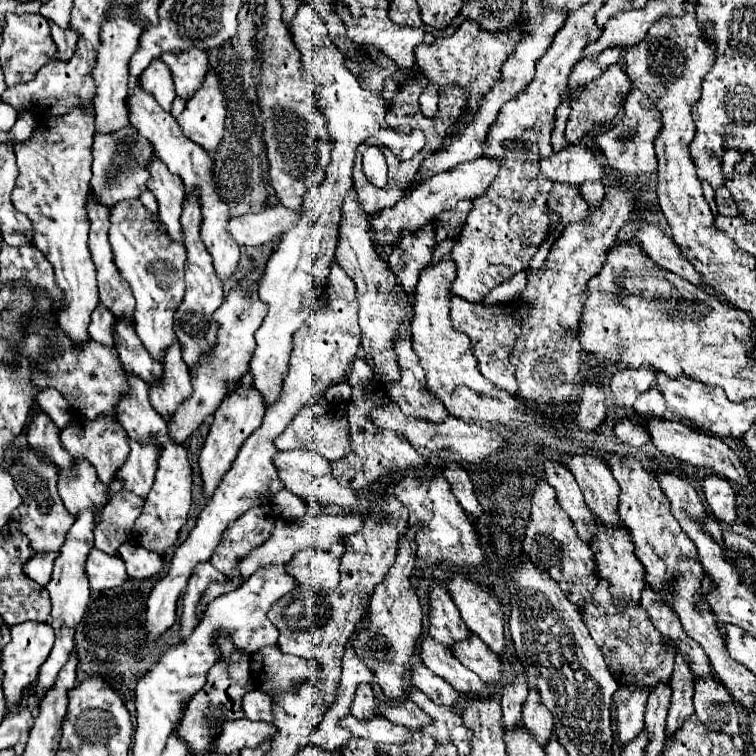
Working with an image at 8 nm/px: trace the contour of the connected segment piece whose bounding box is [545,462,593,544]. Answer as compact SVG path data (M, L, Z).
M551 462L545 464L545 472L547 482L557 492L557 504L567 512L579 540L585 540L589 544L589 536L593 536L593 514L589 512L589 508L585 508L583 494L579 490L579 484L575 482L575 476L571 474L571 470Z

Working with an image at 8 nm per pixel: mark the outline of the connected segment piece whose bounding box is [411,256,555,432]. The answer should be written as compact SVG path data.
M445 256L437 266L427 266L419 274L415 288L415 318L411 324L413 350L419 356L419 364L427 376L427 388L443 402L447 412L459 420L475 420L497 424L513 430L555 430L553 416L527 406L509 392L501 392L489 380L485 380L477 368L471 340L465 332L457 332L449 322L449 284L455 280L455 264L451 256Z

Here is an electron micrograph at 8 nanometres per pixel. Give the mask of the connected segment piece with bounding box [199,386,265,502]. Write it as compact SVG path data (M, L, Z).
M239 388L237 392L231 392L223 402L221 406L215 410L213 414L213 426L205 438L205 444L203 444L203 450L201 450L201 456L199 456L199 468L201 468L201 490L203 490L203 498L205 502L211 500L215 488L219 486L221 478L225 476L225 472L231 468L241 444L247 440L247 436L251 432L255 432L263 420L263 414L265 414L265 406L261 402L261 396L255 388Z

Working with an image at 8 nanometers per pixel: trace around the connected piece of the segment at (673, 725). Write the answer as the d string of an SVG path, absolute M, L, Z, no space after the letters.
M677 654L675 658L675 670L671 676L671 708L667 714L667 738L681 728L681 722L685 722L695 710L693 710L693 672L689 670L687 662Z

